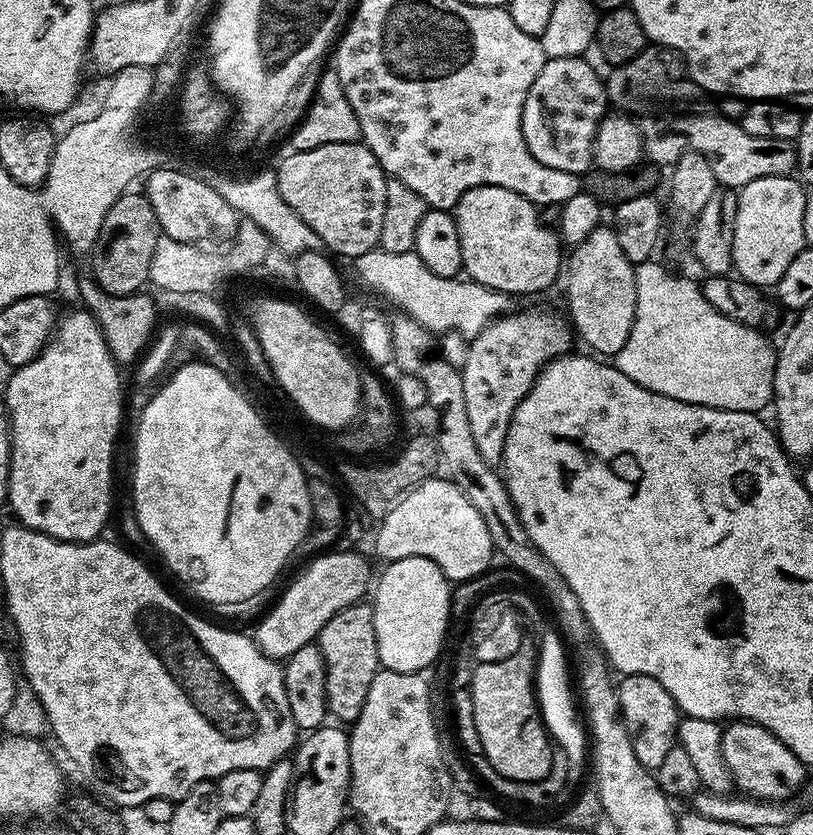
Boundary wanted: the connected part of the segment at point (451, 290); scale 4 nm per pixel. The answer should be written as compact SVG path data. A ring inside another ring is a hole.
M377 246L371 252L355 257L354 264L357 278L370 291L397 304L397 309L412 316L433 334L456 333L471 342L490 321L514 308L509 293L487 288L471 278L442 278L434 274L414 250L406 254L390 254Z

